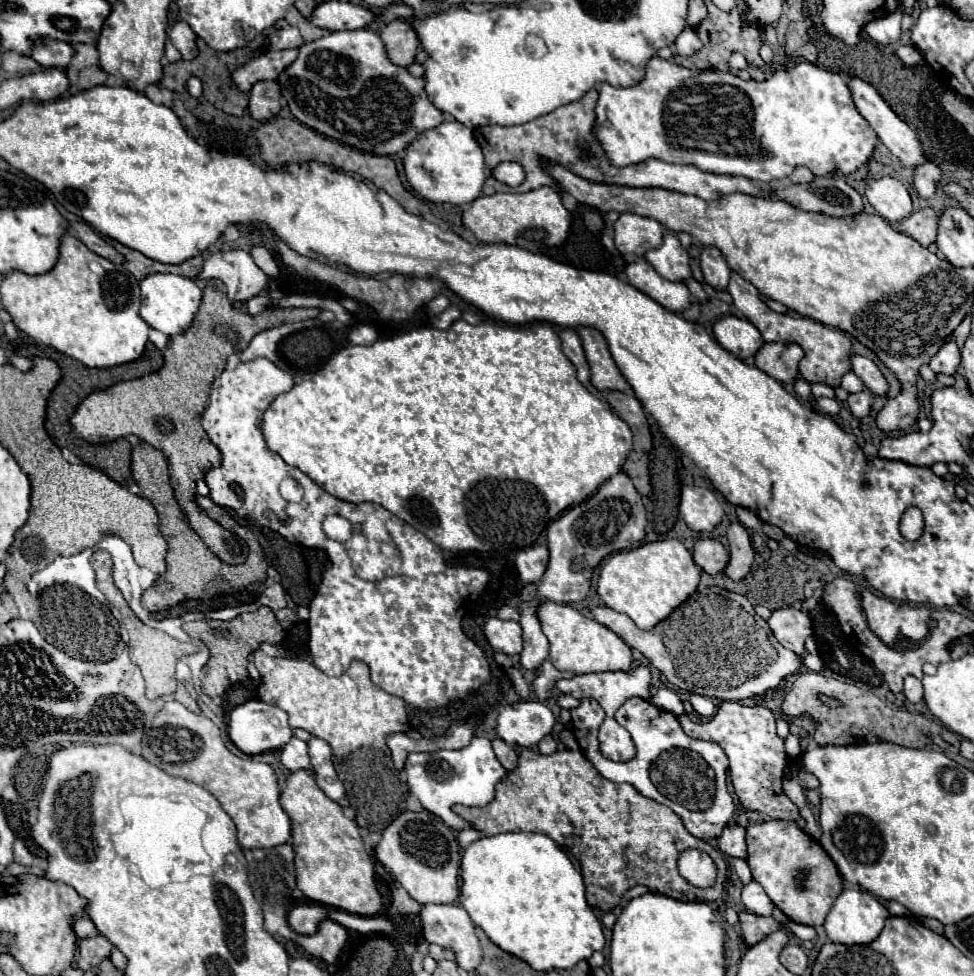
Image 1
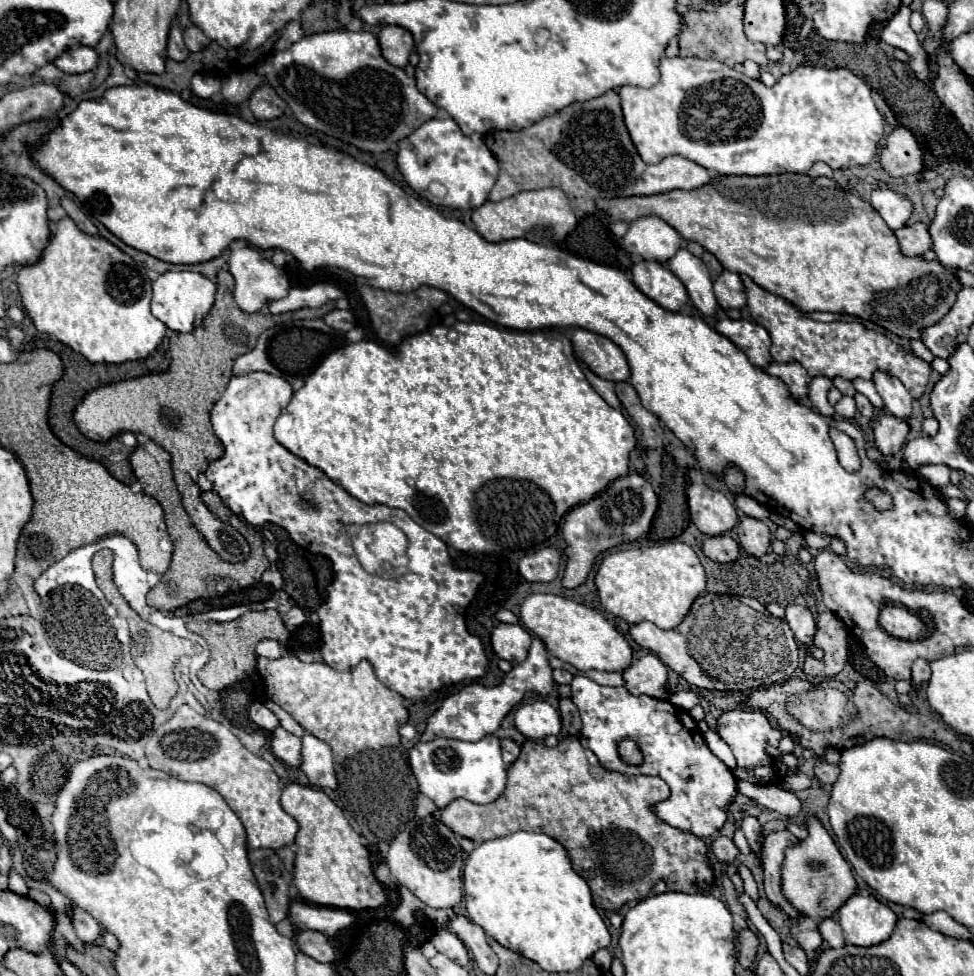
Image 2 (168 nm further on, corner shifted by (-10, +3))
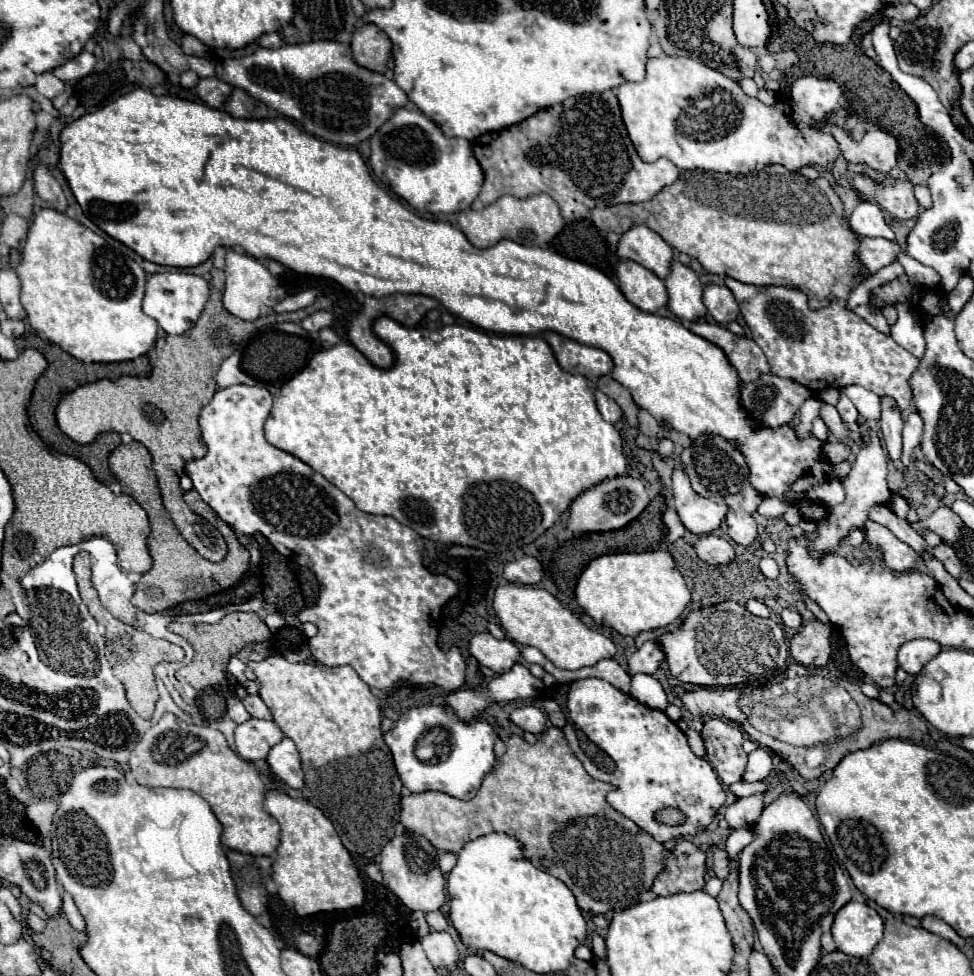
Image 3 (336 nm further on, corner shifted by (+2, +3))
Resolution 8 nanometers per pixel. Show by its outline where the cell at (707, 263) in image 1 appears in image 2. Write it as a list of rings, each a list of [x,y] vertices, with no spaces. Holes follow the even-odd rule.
[[[723,271],[717,281],[713,283],[713,291],[717,297],[717,303],[723,309],[743,309],[747,303],[745,287],[741,283],[741,277],[731,271]]]

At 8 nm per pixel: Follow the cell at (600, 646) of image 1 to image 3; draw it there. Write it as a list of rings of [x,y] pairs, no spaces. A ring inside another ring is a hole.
[[[507,583],[495,591],[493,609],[507,637],[519,645],[539,649],[559,669],[581,669],[615,657],[615,643],[603,633],[587,627],[571,609],[563,607],[549,591]]]

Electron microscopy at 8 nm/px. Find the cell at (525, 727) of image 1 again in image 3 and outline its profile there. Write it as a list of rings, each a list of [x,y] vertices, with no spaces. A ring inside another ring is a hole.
[[[533,705],[515,709],[515,711],[509,715],[509,719],[511,719],[517,727],[521,727],[523,731],[529,731],[529,733],[533,733],[533,735],[543,733],[545,727],[547,727],[547,723],[545,723],[545,713],[543,713],[541,709],[537,709],[537,707],[533,707]]]

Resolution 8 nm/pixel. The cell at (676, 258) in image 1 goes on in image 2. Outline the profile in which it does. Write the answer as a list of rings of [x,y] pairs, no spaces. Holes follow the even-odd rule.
[[[679,249],[677,255],[667,261],[667,267],[685,285],[693,305],[703,315],[715,315],[717,305],[715,305],[713,285],[705,263],[695,255],[691,255],[687,249]]]

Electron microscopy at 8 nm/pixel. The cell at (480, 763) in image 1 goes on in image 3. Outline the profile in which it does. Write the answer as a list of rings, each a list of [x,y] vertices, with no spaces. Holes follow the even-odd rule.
[[[427,705],[427,707],[413,707],[403,713],[389,733],[385,733],[385,743],[393,753],[395,769],[403,781],[403,785],[411,793],[425,793],[425,791],[441,791],[457,799],[473,799],[479,791],[479,785],[485,773],[491,771],[495,763],[493,743],[495,731],[485,721],[461,723],[453,715],[453,711],[441,705]],[[431,739],[435,743],[435,755],[429,761],[419,761],[415,749],[421,741]]]

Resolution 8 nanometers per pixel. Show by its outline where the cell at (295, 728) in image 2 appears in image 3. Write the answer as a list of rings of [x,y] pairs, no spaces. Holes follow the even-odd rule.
[[[249,695],[249,697],[245,697],[245,699],[243,699],[243,705],[245,705],[245,709],[251,713],[251,717],[267,719],[267,721],[271,721],[271,719],[273,719],[273,715],[271,715],[269,707],[261,701],[261,697],[259,697],[259,695]]]

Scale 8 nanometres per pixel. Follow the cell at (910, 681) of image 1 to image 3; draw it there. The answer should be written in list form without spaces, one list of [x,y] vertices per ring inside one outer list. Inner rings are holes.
[[[913,639],[899,649],[897,661],[903,671],[907,671],[909,675],[917,675],[925,667],[925,663],[929,663],[939,651],[941,645],[931,639]]]

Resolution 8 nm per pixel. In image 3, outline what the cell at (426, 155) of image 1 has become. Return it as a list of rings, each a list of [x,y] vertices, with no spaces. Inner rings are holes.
[[[397,109],[397,113],[371,137],[371,169],[395,195],[419,213],[459,213],[471,207],[483,185],[483,169],[467,139],[449,139],[423,113]]]

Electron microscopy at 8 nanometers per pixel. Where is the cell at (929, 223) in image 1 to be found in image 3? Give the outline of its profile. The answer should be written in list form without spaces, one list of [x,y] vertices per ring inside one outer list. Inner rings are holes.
[[[863,237],[859,247],[859,259],[861,259],[863,271],[869,275],[877,273],[879,269],[897,261],[897,255],[901,251],[903,249],[897,241],[889,241],[883,237]]]

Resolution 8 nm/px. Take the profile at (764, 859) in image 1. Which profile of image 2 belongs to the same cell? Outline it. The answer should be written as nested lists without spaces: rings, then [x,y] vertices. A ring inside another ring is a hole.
[[[775,831],[763,839],[763,849],[761,849],[761,859],[763,859],[763,869],[765,869],[765,895],[771,903],[779,905],[789,917],[795,917],[797,911],[785,901],[781,893],[781,863],[783,863],[783,851],[789,845],[795,845],[797,837],[791,835],[789,831]]]

